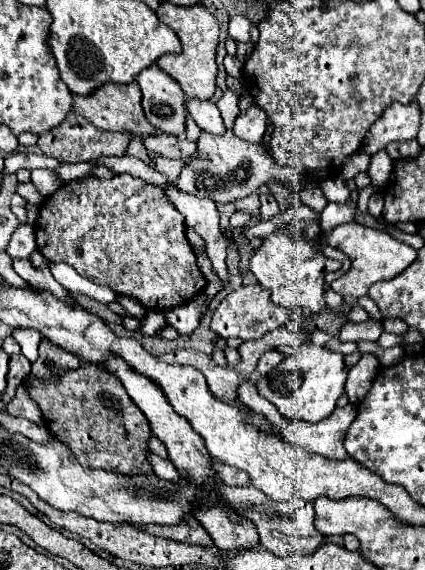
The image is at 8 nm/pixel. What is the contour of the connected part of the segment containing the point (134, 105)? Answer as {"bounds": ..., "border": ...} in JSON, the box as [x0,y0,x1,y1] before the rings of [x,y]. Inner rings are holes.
{"bounds":[74,81,158,137],"border":[[[134,81],[132,85],[104,85],[104,89],[96,91],[96,97],[76,97],[74,95],[74,113],[84,115],[90,123],[94,123],[102,131],[126,131],[132,133],[134,137],[148,137],[156,135],[158,129],[148,123],[142,111],[142,93],[138,83]],[[124,99],[124,101],[118,101]]]}

